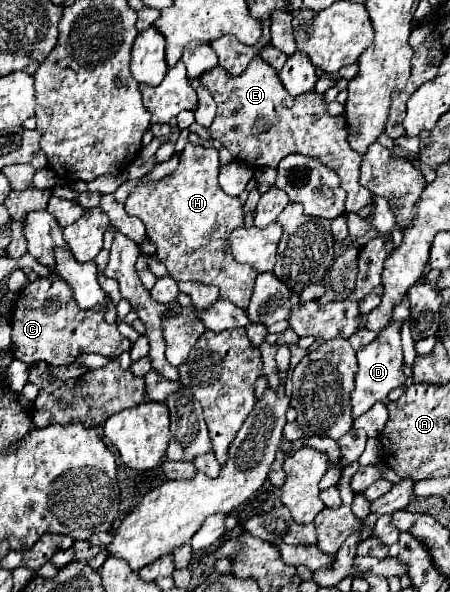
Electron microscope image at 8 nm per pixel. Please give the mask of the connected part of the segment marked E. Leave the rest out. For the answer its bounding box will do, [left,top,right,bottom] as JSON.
[202,56,376,214]

